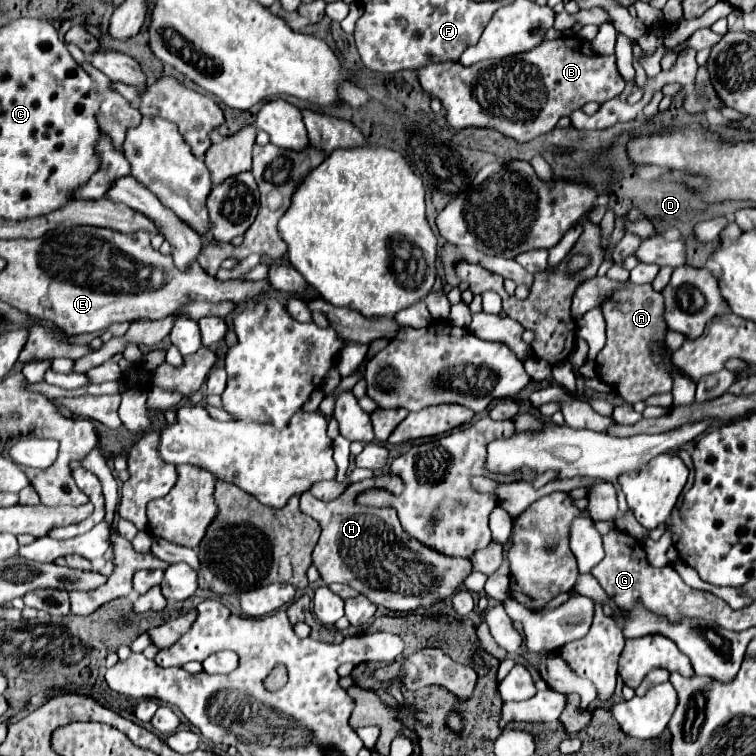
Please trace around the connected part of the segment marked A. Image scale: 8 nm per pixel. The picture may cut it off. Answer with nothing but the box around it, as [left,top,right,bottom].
[596,284,672,404]

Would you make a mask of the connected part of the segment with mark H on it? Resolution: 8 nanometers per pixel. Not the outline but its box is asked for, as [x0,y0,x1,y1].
[300,474,472,612]

